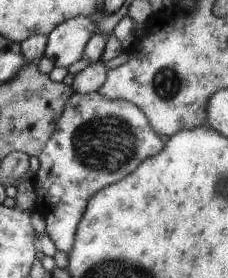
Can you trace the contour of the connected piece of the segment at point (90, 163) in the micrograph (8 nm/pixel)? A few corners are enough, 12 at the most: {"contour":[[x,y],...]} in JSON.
{"contour":[[67,101],[34,211],[70,253],[87,203],[164,143],[131,101]]}

